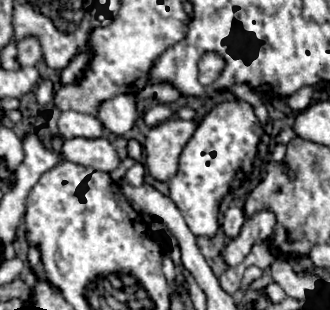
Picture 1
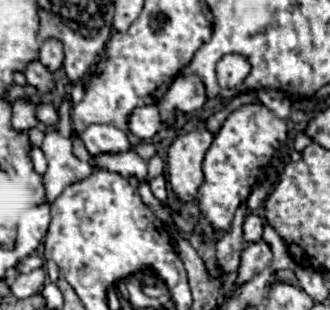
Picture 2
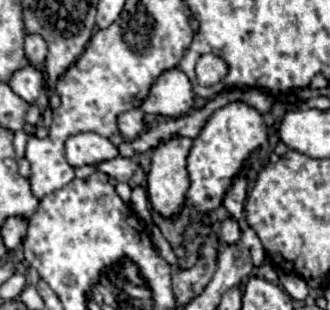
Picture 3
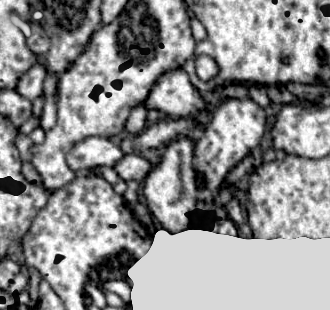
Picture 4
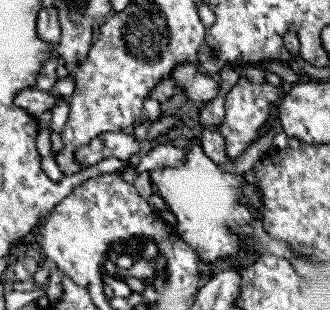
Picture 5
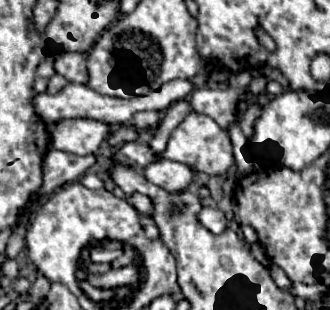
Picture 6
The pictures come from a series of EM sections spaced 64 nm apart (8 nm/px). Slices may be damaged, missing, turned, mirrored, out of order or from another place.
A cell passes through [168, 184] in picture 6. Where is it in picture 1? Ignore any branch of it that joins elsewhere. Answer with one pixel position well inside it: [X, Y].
[98, 154]

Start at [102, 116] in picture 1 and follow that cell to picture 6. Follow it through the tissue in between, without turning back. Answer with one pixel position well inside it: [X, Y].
[142, 120]

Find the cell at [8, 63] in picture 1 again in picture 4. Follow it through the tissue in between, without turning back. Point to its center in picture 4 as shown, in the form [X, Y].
[30, 86]

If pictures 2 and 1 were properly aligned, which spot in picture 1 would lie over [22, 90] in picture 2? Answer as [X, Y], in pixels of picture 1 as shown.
[1, 79]

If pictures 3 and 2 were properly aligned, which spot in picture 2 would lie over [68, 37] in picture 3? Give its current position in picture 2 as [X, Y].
[88, 34]

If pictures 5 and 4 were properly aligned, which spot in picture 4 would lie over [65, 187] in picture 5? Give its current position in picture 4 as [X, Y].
[49, 193]

